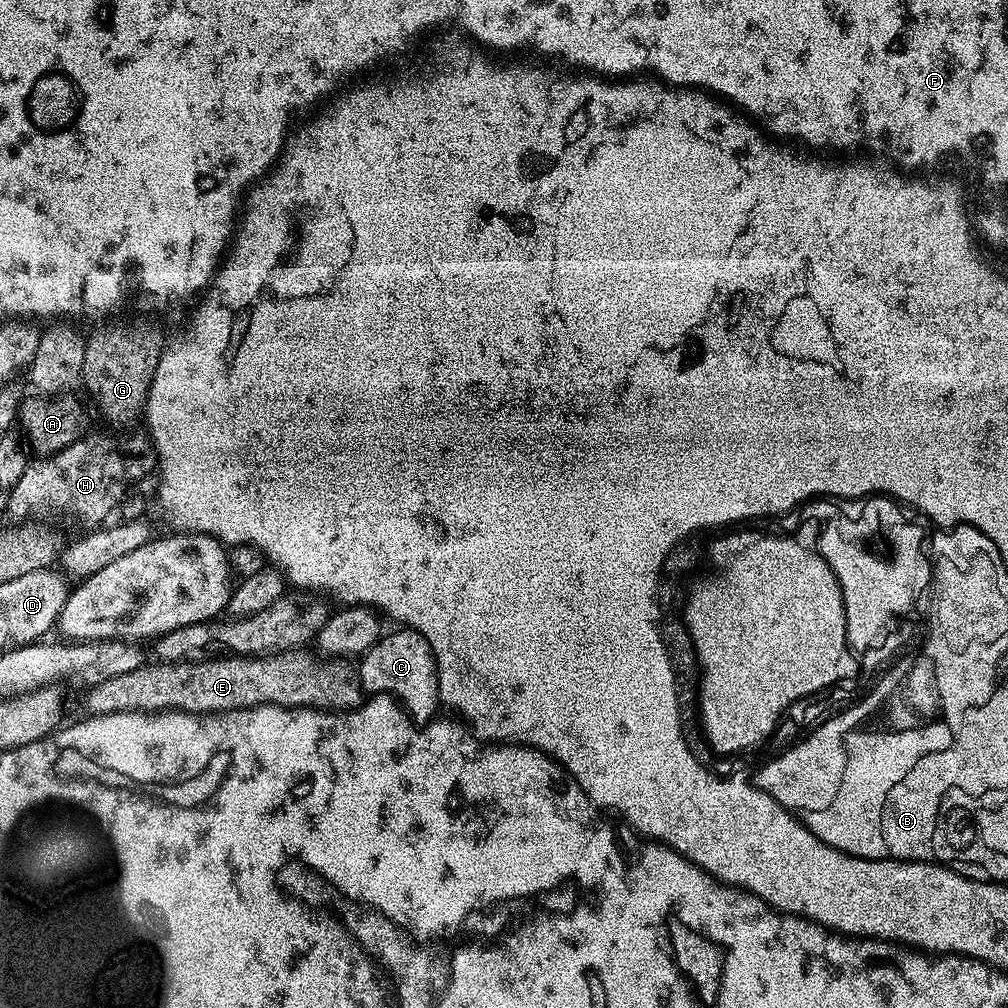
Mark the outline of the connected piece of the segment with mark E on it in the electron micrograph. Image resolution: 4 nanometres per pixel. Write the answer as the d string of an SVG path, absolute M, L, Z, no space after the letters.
M297 650L295 652L280 652L276 656L238 656L235 654L224 654L219 658L209 658L207 660L179 660L176 664L165 664L163 662L144 662L140 667L130 670L130 674L117 674L115 678L110 678L106 682L98 682L98 686L87 689L83 693L85 713L88 716L105 716L106 714L118 714L119 712L199 712L201 714L211 714L213 712L229 712L239 708L253 708L259 704L277 704L283 708L318 708L325 712L349 712L360 707L366 699L366 693L360 687L360 678L355 667L350 666L340 658L317 658L311 651Z

